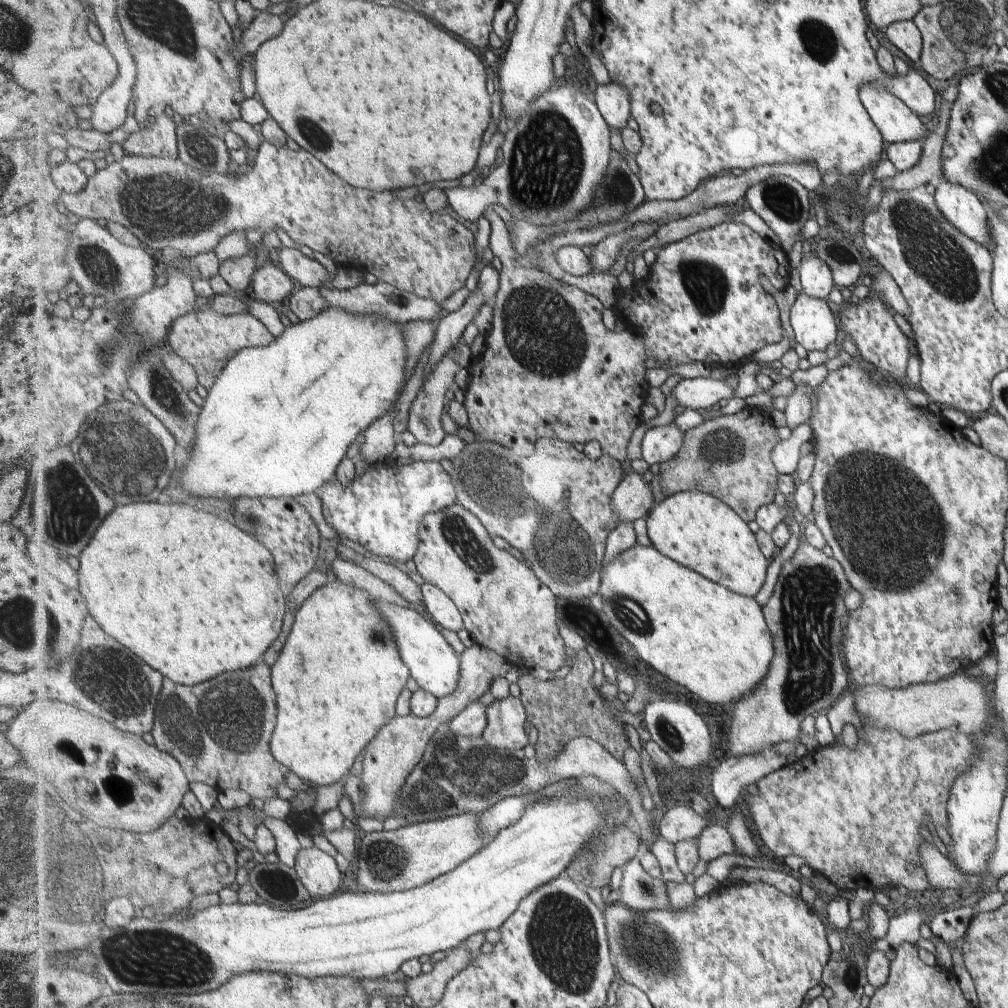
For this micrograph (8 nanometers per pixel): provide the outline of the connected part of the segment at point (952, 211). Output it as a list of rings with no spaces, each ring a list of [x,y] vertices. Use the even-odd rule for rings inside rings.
[[[941,180],[936,188],[935,203],[960,232],[981,245],[990,244],[991,227],[986,205],[972,191]]]

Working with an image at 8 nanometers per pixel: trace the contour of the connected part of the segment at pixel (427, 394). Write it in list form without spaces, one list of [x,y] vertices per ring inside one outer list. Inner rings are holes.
[[[449,350],[448,354],[446,354],[442,362],[429,376],[428,381],[425,382],[418,392],[418,396],[413,401],[409,411],[408,430],[412,431],[418,437],[419,442],[432,446],[440,446],[446,440],[449,432],[446,430],[443,421],[444,410],[446,410],[446,400],[448,400],[450,386],[454,384],[456,374],[460,370],[462,370],[462,366],[454,360],[453,352]]]

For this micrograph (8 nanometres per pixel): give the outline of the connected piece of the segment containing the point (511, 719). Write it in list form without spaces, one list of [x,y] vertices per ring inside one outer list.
[[[512,695],[507,699],[495,699],[488,708],[489,723],[484,737],[494,748],[519,751],[530,747],[534,740],[528,736],[528,710],[520,697]]]

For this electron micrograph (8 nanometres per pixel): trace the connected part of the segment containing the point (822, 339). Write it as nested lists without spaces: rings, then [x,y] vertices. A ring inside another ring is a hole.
[[[802,292],[793,305],[791,322],[796,339],[810,352],[826,352],[843,336],[830,302],[806,292]]]

